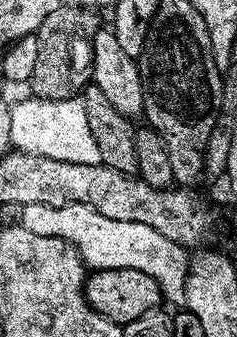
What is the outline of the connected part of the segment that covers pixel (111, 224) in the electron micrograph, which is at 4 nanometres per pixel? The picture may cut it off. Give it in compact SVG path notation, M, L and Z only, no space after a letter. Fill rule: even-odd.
M76 203L69 207L50 207L42 204L23 206L21 224L39 237L58 237L78 250L84 264L91 270L140 271L157 279L167 271L168 259L165 244L157 231L144 224L120 224L93 211L87 204Z

